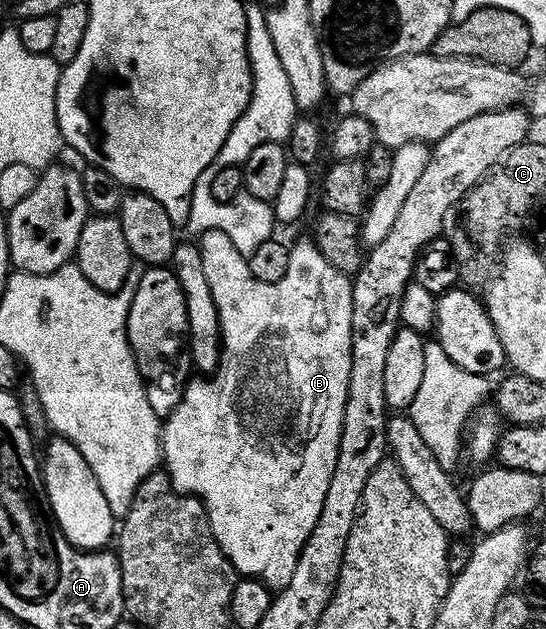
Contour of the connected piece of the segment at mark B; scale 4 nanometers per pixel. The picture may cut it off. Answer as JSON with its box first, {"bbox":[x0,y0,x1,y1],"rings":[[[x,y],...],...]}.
{"bbox":[160,230,352,592],"rings":[[[225,230],[201,231],[196,245],[204,260],[204,277],[208,280],[208,288],[212,288],[212,300],[216,300],[216,312],[220,316],[220,332],[222,333],[222,349],[218,355],[218,368],[209,376],[191,377],[186,383],[180,404],[168,415],[160,426],[162,436],[162,457],[166,475],[170,478],[172,488],[180,494],[191,494],[199,498],[208,512],[208,524],[212,528],[212,536],[216,536],[216,544],[224,552],[224,556],[234,565],[239,575],[257,578],[259,582],[277,592],[292,580],[292,572],[296,572],[296,560],[312,532],[316,528],[316,520],[324,508],[324,496],[328,496],[328,484],[332,481],[332,468],[336,468],[336,456],[340,444],[340,432],[344,420],[344,404],[348,396],[348,372],[352,372],[352,288],[351,279],[341,274],[324,258],[313,240],[293,243],[290,246],[288,272],[275,282],[261,282],[252,276],[246,263],[247,255],[241,254],[228,240]]]}

